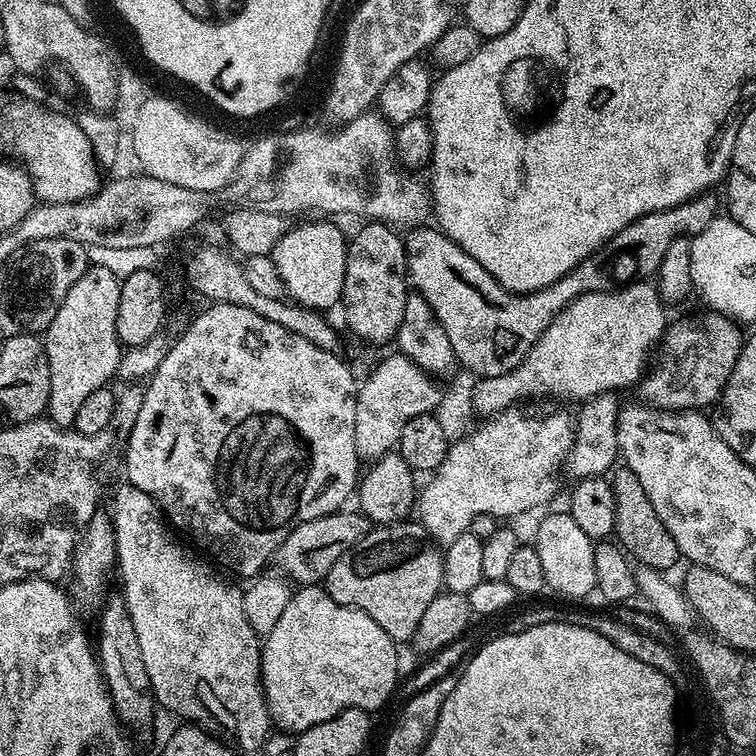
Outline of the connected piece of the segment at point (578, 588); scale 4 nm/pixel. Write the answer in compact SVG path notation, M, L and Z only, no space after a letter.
M567 510L552 512L536 528L536 540L534 546L538 550L538 558L542 561L542 570L546 573L546 582L551 591L565 596L568 600L580 600L583 596L593 595L596 592L596 574L594 572L594 550L596 544L574 522L572 515Z

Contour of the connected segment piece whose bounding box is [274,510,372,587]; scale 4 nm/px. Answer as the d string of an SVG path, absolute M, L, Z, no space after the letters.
M337 510L330 515L311 519L310 522L300 523L292 528L274 553L274 562L279 566L277 569L301 587L315 587L323 583L330 567L341 554L371 531L371 520L364 513L358 510L348 511Z

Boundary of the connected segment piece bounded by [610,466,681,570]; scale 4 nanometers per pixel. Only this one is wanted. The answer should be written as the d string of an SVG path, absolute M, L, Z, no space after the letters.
M626 466L617 467L611 473L610 479L616 503L614 536L620 546L633 561L640 564L661 570L669 570L668 568L674 567L676 560L681 559L680 551L674 538L670 538L670 530L666 530L666 526L662 524L662 518L658 518L658 510L654 510L654 502L650 502L650 498L646 496L642 482L638 482L638 478Z

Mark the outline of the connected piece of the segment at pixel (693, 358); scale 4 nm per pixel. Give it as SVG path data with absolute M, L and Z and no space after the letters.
M712 314L709 317L704 336L700 336L699 330L692 324L676 324L673 328L671 325L666 332L666 345L668 344L670 355L680 356L680 364L686 371L697 372L700 376L713 376L714 379L720 381L688 380L685 384L675 384L674 381L668 380L666 369L656 368L652 373L649 371L639 381L639 399L643 403L651 404L652 407L661 410L700 410L705 407L703 404L708 404L715 396L717 399L721 395L721 381L725 379L725 370L731 369L740 356L742 335L740 336L739 330L736 329L739 327L729 317L719 314Z

